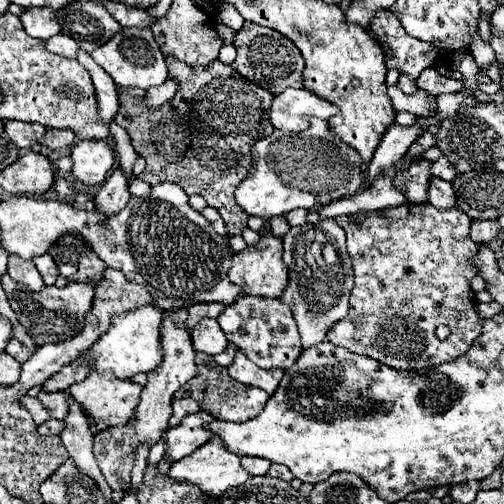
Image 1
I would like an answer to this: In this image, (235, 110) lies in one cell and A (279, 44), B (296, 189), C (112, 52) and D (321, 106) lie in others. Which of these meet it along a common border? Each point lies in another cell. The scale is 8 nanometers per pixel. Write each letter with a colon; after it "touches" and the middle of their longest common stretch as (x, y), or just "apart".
A: touches (251, 81)
B: touches (247, 173)
C: touches (167, 66)
D: touches (269, 113)

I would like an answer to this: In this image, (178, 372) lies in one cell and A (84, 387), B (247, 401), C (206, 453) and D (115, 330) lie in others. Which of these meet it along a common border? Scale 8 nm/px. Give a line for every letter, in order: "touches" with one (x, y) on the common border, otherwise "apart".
A: touches (132, 412)
B: touches (190, 378)
C: apart
D: touches (159, 344)

